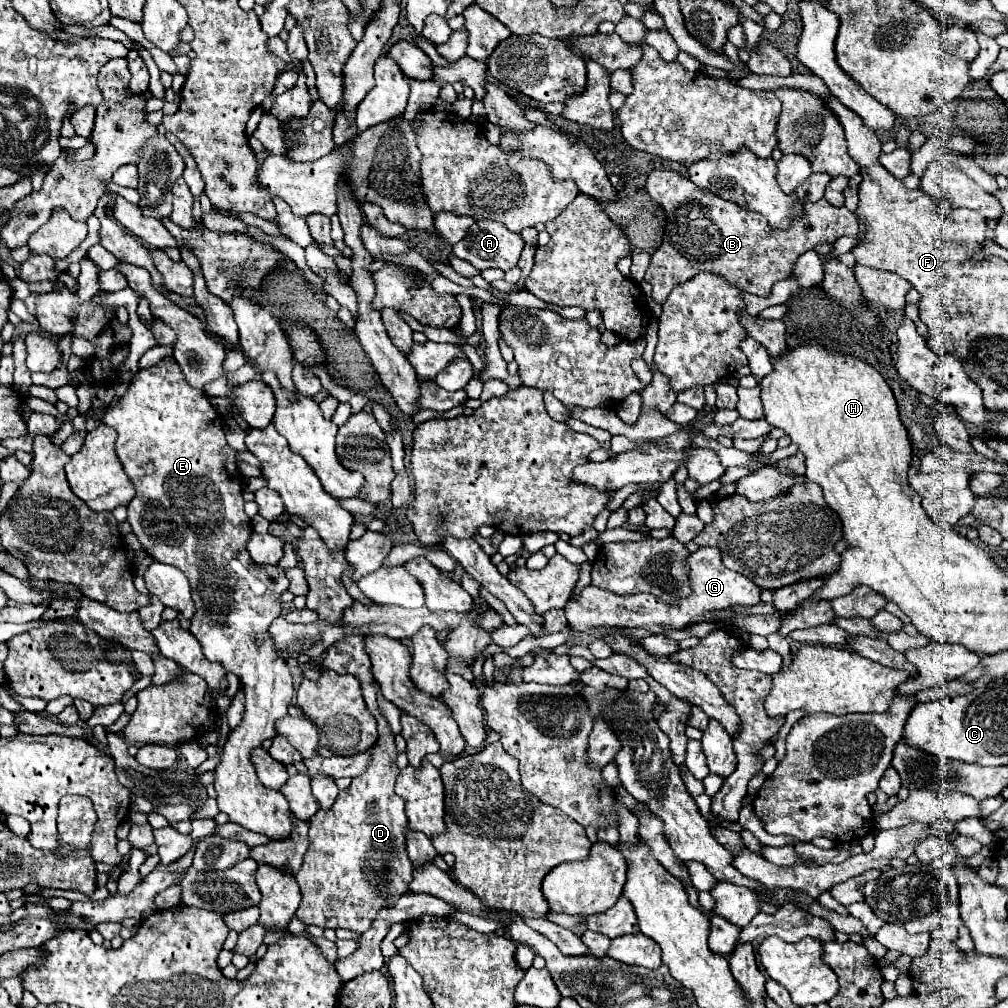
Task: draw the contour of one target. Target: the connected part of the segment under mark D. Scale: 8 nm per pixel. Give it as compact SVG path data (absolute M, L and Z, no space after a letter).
M345 635L345 639L333 643L333 647L327 649L321 665L337 673L355 675L355 679L361 683L367 709L377 719L379 741L371 753L373 757L365 773L353 777L349 789L339 791L331 811L321 809L311 819L311 843L307 847L301 871L295 875L303 893L297 917L305 925L319 925L327 929L343 927L363 933L371 927L379 909L395 905L395 901L409 891L413 871L409 857L405 855L405 801L395 793L395 781L399 775L395 763L397 749L389 723L379 713L379 687L375 685L371 673L369 655L365 653L365 635Z

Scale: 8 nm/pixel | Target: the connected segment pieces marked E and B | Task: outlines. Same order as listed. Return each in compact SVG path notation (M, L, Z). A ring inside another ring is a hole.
M167 355L157 365L149 369L139 369L129 385L129 391L121 397L119 403L109 407L103 417L103 425L109 425L117 431L115 453L123 463L125 473L133 481L137 495L127 505L127 521L133 533L139 537L143 549L155 557L159 563L173 565L181 569L193 589L193 601L197 607L195 617L191 619L191 633L199 639L203 655L211 661L219 661L229 673L235 673L245 691L245 713L241 725L229 735L221 763L215 769L215 791L219 811L229 815L229 821L267 835L269 839L283 841L291 837L291 811L289 801L281 791L267 789L257 779L255 767L249 759L251 749L259 747L265 739L275 737L275 721L287 715L287 705L293 697L293 675L283 659L279 659L273 641L269 639L269 625L281 613L279 595L287 591L289 581L285 571L279 565L253 565L245 549L251 537L251 521L243 511L243 487L239 481L237 453L227 445L225 433L221 429L221 417L211 407L209 397L195 387L185 383L181 367L173 355Z
M653 171L645 185L653 201L667 213L667 227L661 247L653 253L645 281L651 283L651 301L663 305L675 285L685 283L699 273L717 273L739 287L773 287L793 273L795 261L821 243L833 243L839 237L857 237L859 223L847 207L833 207L825 199L805 203L805 219L797 219L791 229L777 231L753 211L725 201L709 191L701 191L691 179L675 171Z

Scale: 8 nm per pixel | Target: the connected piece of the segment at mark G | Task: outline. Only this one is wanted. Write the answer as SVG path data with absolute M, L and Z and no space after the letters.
M703 547L691 553L687 559L687 567L689 567L689 579L691 579L691 595L685 599L679 599L677 603L665 603L647 593L619 597L595 585L587 585L579 591L575 599L571 599L565 605L567 621L577 631L587 631L593 627L609 625L609 627L641 627L655 635L657 633L661 635L667 631L683 629L693 617L703 615L707 611L727 609L729 605L755 605L761 601L759 599L761 589L745 575L727 569L721 563L721 553L715 547Z

